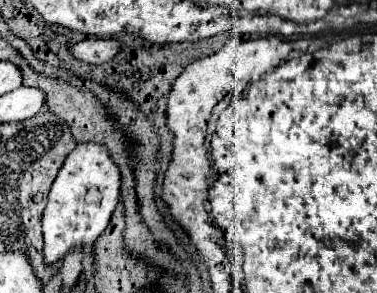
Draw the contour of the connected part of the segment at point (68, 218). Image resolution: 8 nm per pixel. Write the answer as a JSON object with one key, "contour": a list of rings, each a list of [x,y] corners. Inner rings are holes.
{"contour":[[[81,143],[69,153],[51,185],[49,203],[43,213],[43,261],[47,267],[57,269],[67,253],[79,247],[91,249],[95,245],[119,203],[119,179],[119,169],[105,147],[97,143]]]}

